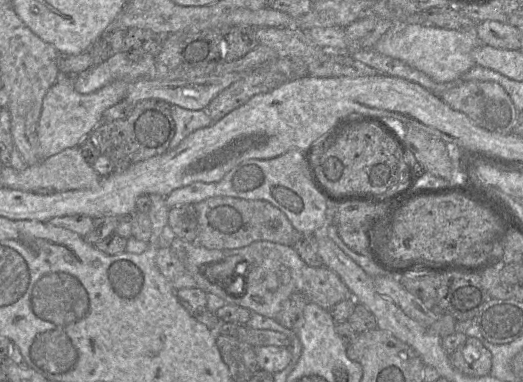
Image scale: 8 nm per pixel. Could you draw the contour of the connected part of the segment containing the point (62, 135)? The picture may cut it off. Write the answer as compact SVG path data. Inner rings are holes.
M62 76L47 92L37 127L40 157L47 159L67 148L77 147L102 122L103 113L126 97L129 82L115 80L99 90L81 94L74 87L74 76Z

